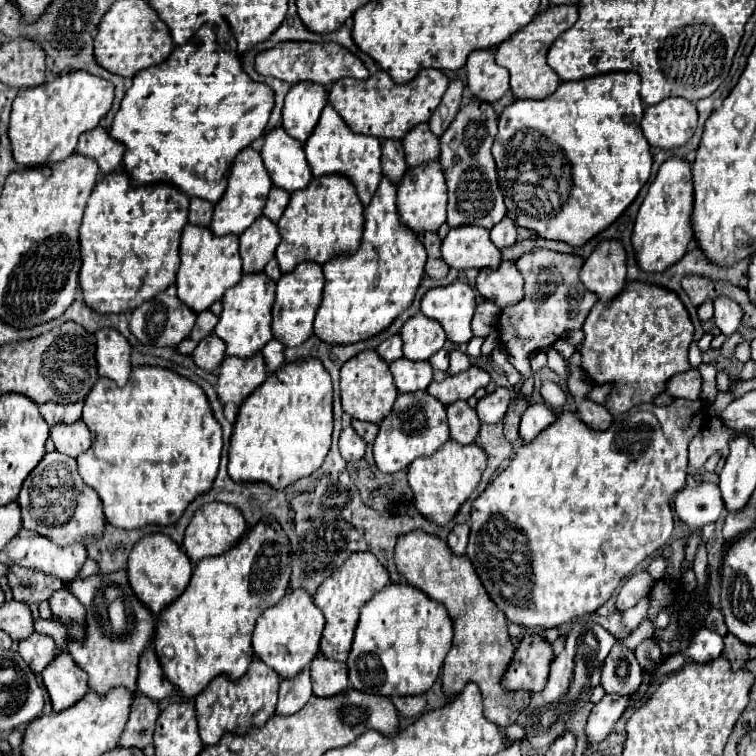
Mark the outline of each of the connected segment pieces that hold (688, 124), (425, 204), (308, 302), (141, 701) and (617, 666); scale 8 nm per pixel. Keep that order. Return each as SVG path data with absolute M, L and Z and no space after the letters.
M666 98L664 102L646 108L642 118L642 132L650 146L672 150L672 148L684 146L692 138L692 134L696 132L696 122L698 122L698 112L692 102L684 98Z
M426 162L424 166L410 168L402 182L398 184L398 198L396 198L396 208L402 226L410 228L414 234L420 234L424 230L436 232L444 222L446 222L446 182L444 174L440 170L440 162Z
M302 262L300 266L296 266L296 270L284 274L276 284L276 300L272 306L272 334L286 348L300 346L312 336L312 322L322 300L322 286L322 266L314 262Z
M142 694L134 696L134 702L130 706L130 716L126 722L126 728L120 736L118 746L126 748L146 748L152 744L154 724L160 716L160 708L150 698L144 698Z
M614 644L602 666L602 688L614 696L634 696L642 684L642 668L632 652Z

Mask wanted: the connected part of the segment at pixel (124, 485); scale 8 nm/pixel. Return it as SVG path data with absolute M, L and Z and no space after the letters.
M152 366L134 368L132 378L124 388L100 378L92 388L92 394L84 400L82 420L92 434L92 448L76 458L78 472L82 480L98 492L108 524L124 530L144 528L146 524L170 526L182 518L194 498L210 492L218 474L222 430L198 384L166 368Z

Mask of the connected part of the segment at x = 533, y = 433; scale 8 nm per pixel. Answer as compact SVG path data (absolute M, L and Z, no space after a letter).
M544 402L530 404L520 420L520 436L524 442L532 442L544 428L548 428L554 422L556 422L556 414L548 404Z

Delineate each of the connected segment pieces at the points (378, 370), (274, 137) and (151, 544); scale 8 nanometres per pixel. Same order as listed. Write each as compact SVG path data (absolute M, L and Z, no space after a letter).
M364 350L364 354L358 354L356 358L348 360L344 364L344 370L340 372L340 396L342 396L342 410L362 422L380 422L384 416L392 412L394 400L396 400L396 386L392 382L392 374L388 368L388 362L384 362L376 350Z
M274 128L264 138L260 154L276 188L292 194L306 188L312 180L302 142L296 142L294 138L284 134L284 128Z
M164 534L144 536L128 556L128 582L136 598L148 606L148 610L158 616L166 606L170 606L188 586L192 576L192 564L184 558L184 550Z

